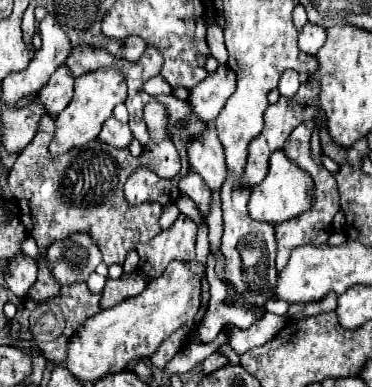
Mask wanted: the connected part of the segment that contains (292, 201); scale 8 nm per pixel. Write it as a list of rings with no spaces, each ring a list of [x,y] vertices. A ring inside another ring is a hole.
[[[279,150],[279,152],[271,154],[267,178],[251,190],[251,200],[249,200],[247,208],[249,208],[251,218],[255,218],[259,222],[279,224],[279,222],[283,222],[287,218],[293,218],[293,216],[299,216],[299,214],[311,210],[313,196],[315,196],[313,178],[305,170],[301,170],[297,164],[293,164],[285,156],[283,150]]]

